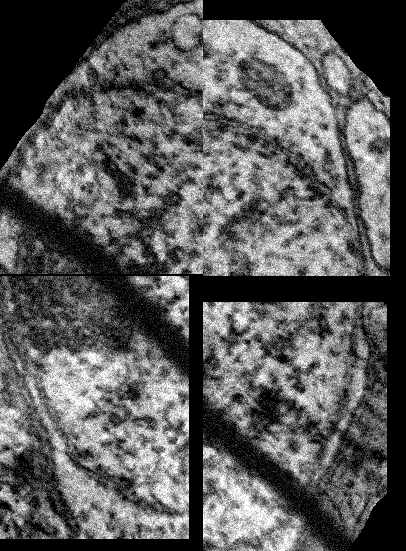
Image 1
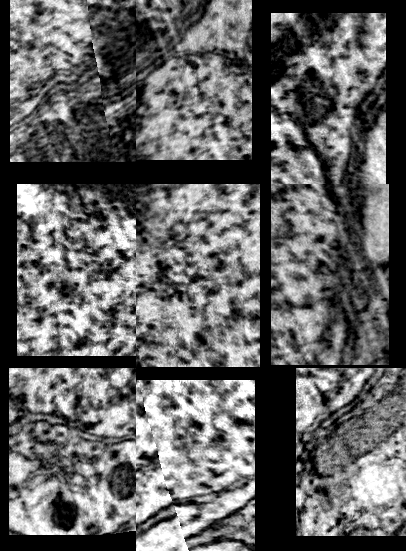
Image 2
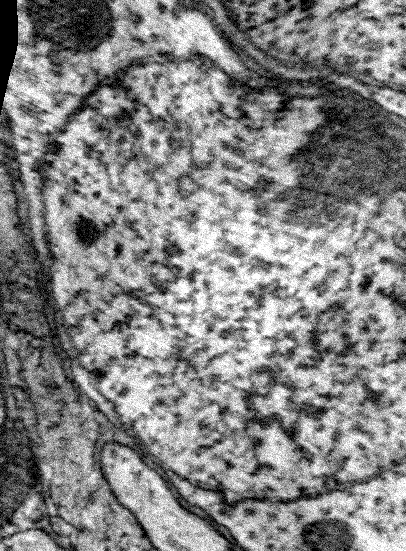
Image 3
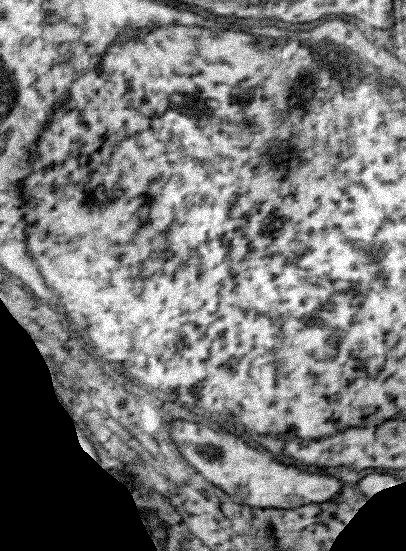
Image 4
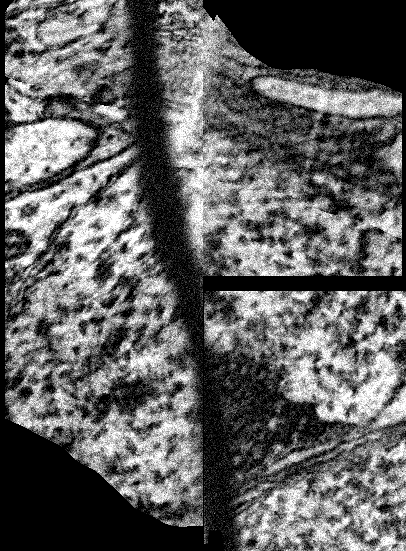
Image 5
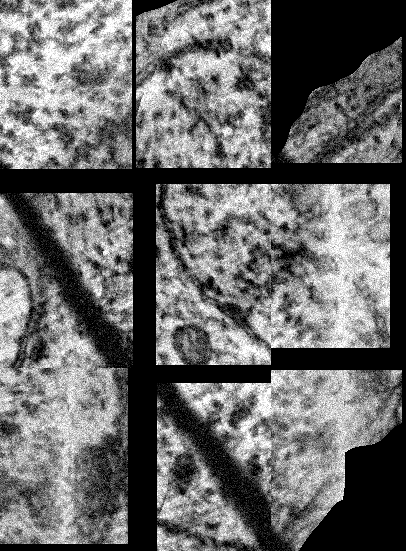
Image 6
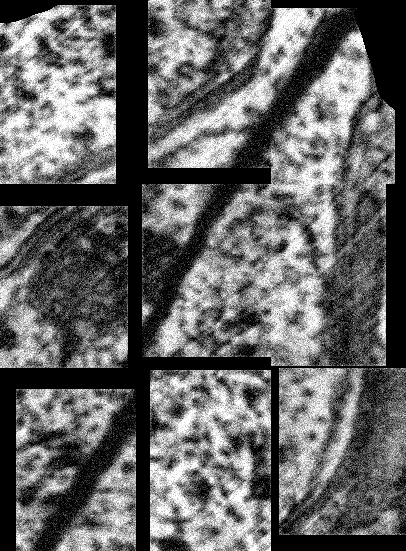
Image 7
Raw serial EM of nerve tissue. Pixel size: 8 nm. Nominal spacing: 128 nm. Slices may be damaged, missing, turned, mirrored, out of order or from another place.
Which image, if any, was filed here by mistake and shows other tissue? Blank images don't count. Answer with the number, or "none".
none

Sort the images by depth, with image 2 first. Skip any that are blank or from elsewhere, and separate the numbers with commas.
2, 5, 7, 1, 3, 6, 4

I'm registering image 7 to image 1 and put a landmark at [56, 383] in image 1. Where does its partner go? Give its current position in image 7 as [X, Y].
[123, 213]

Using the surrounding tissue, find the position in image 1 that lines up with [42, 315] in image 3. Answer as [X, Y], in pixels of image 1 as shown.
[346, 468]

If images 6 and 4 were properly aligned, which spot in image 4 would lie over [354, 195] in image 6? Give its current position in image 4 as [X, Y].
[40, 42]

